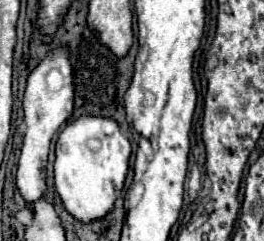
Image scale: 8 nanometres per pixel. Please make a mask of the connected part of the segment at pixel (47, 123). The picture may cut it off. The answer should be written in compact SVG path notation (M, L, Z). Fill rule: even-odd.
M57 47L51 49L41 63L31 71L23 95L23 109L25 109L25 125L27 133L23 137L21 157L19 157L19 169L17 169L17 189L27 201L27 207L31 209L31 203L37 201L45 193L45 165L47 165L47 153L53 135L57 129L71 117L73 113L73 71L69 65L69 47Z

